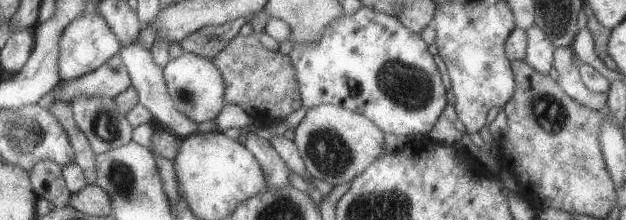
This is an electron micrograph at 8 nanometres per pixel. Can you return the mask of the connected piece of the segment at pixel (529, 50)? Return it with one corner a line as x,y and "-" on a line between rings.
535,25
525,29
525,34
524,61
537,73
548,75
549,69
552,67
553,45
547,40
545,33

